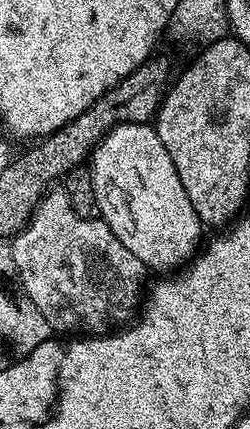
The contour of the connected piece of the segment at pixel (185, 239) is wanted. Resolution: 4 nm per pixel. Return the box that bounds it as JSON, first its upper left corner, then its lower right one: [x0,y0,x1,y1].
[87,123,202,273]

